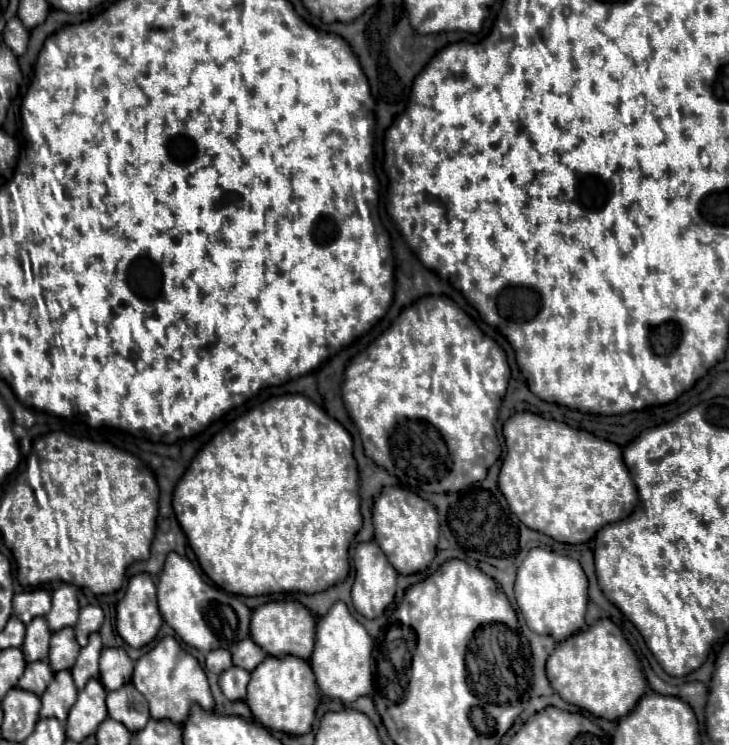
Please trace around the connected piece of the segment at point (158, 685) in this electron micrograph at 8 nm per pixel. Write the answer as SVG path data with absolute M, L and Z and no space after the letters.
M173 636L163 638L153 650L143 654L135 662L132 683L147 698L151 718L159 718L159 720L167 718L175 724L183 724L193 704L203 706L203 710L207 712L211 712L215 706L203 668L199 666L197 658L185 652Z

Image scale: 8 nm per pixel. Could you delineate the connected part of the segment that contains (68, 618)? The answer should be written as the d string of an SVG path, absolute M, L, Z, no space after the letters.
M63 584L53 592L53 606L51 612L45 616L51 632L61 630L63 626L75 626L79 616L79 602L77 602L77 588L73 584Z

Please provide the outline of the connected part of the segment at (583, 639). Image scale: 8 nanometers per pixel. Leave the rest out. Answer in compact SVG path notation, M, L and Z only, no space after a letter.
M609 618L559 642L547 660L547 678L565 702L605 720L619 720L629 714L647 688L633 648L625 640L621 628Z

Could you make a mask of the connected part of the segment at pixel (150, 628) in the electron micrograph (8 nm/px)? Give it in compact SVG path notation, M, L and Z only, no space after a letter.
M137 574L129 580L125 598L117 606L117 632L133 648L143 648L149 644L163 618L157 608L155 582L149 574Z

